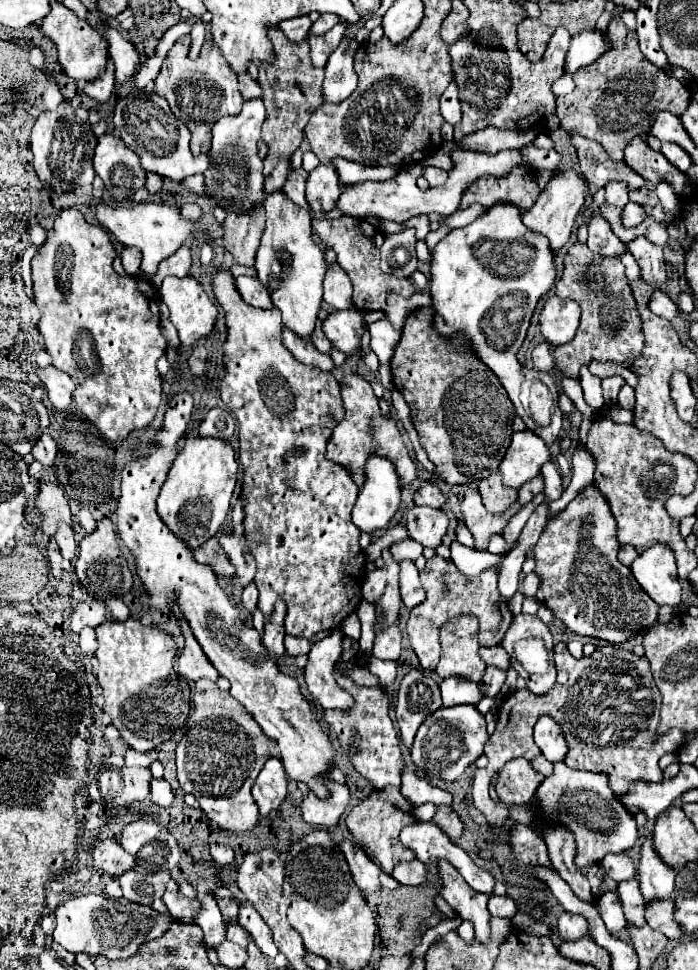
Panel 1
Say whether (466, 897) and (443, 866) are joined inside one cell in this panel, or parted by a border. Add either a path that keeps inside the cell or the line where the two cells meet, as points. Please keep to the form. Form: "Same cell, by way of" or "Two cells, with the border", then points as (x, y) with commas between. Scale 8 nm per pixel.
Same cell, by way of (460, 893)

